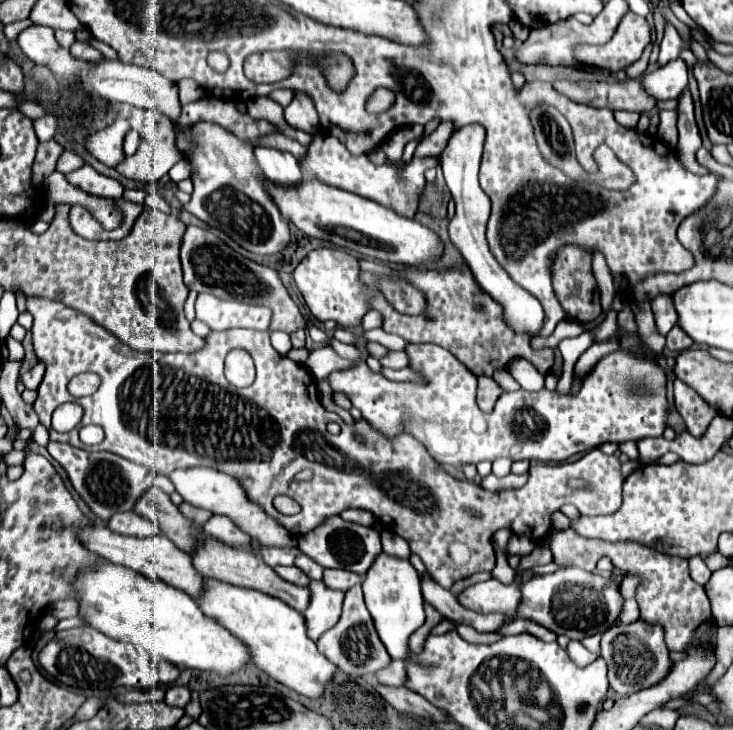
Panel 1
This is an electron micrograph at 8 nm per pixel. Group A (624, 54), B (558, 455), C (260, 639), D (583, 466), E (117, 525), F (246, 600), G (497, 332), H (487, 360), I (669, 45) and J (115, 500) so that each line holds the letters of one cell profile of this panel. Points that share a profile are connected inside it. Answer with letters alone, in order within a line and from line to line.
A
B
C F
D
E
G H
I
J

